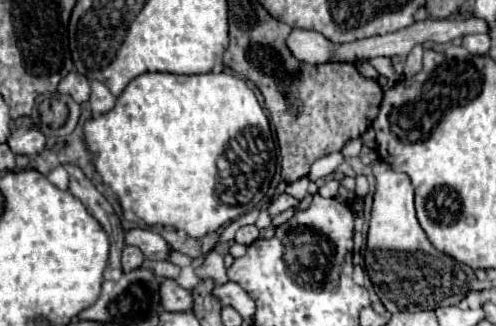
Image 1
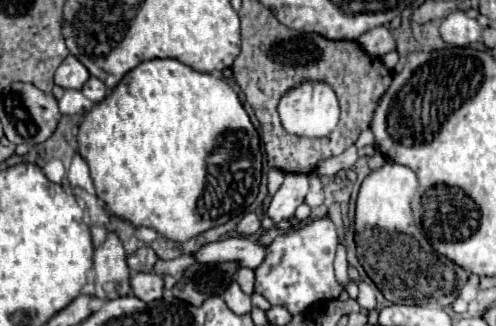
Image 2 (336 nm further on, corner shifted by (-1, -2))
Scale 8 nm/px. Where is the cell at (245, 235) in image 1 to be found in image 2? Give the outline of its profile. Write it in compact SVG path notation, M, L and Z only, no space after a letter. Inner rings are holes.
M254 212L246 214L246 216L240 220L240 224L236 226L236 232L242 234L242 236L252 236L252 234L256 234L258 230L260 230L260 218L258 218Z

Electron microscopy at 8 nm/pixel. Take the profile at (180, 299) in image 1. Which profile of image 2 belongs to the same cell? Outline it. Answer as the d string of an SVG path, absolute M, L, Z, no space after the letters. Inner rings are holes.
M138 272L130 278L130 286L132 286L132 294L144 302L152 302L152 300L158 300L162 296L162 290L164 290L164 282L162 282L162 276L150 272Z

